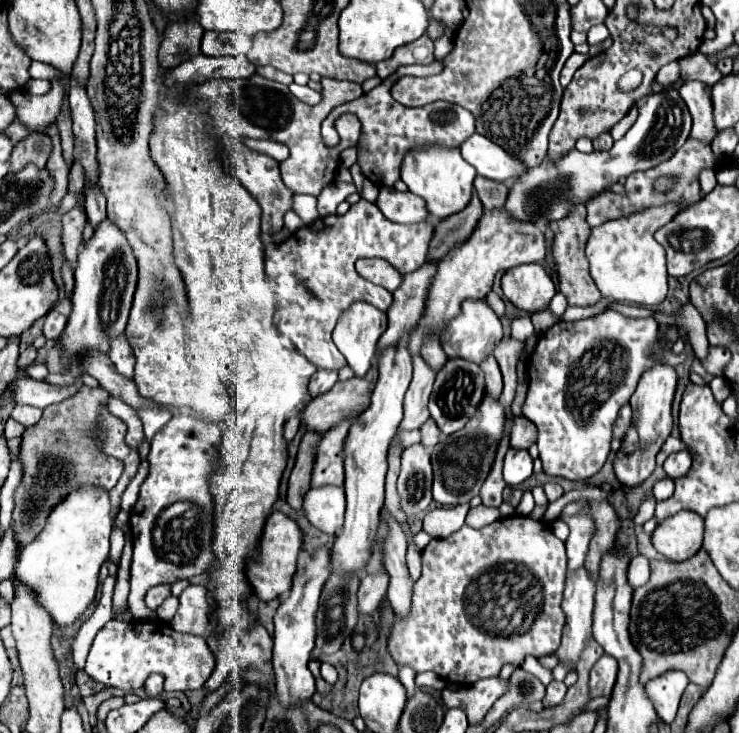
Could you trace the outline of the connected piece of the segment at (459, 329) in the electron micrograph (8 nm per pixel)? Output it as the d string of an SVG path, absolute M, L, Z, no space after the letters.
M467 299L461 305L461 315L447 325L447 329L441 333L439 341L441 341L441 347L445 349L445 353L449 355L449 359L461 357L467 361L481 363L481 361L485 361L485 357L489 357L493 353L493 349L497 347L501 337L503 337L501 319L487 305L487 301L485 299Z

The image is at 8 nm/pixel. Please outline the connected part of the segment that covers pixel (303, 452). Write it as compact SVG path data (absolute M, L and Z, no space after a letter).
M309 431L309 433L305 433L305 437L299 445L297 461L295 461L295 467L291 471L289 491L287 491L287 501L293 509L301 509L301 497L309 491L311 467L313 467L313 449L315 449L319 439L321 439L321 435Z

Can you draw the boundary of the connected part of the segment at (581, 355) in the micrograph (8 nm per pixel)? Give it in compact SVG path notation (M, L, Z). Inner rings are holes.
M615 311L575 323L559 321L539 337L529 357L529 391L523 415L537 425L545 475L577 481L595 475L605 465L619 409L629 403L643 371L661 357L657 339L659 327L653 317L631 319Z

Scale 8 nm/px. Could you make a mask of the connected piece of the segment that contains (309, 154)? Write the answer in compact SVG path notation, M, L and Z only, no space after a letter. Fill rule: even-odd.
M251 75L249 79L239 79L239 81L231 81L231 79L215 79L215 81L207 81L203 85L195 85L193 89L189 89L189 97L191 99L199 99L199 101L209 101L209 123L215 127L215 131L223 133L223 121L227 121L225 131L239 139L239 137L251 137L251 139L273 139L279 143L285 143L289 147L289 159L281 163L281 177L285 181L285 185L293 191L293 193L309 193L309 195L317 195L321 193L321 189L329 183L333 183L335 175L337 175L337 167L339 167L339 155L344 149L357 145L361 135L361 123L357 119L357 115L347 113L341 115L337 119L337 131L341 137L341 147L325 147L319 127L323 123L323 119L329 115L331 109L335 109L337 105L349 103L357 97L363 95L363 89L359 83L353 81L335 81L335 79L321 79L321 103L317 105L307 105L303 101L299 101L287 85L281 85L277 81L269 81L261 75ZM221 95L225 95L227 99L233 101L235 109L239 111L241 119L241 127L231 125L229 121L237 121L237 119L223 119L221 117Z

